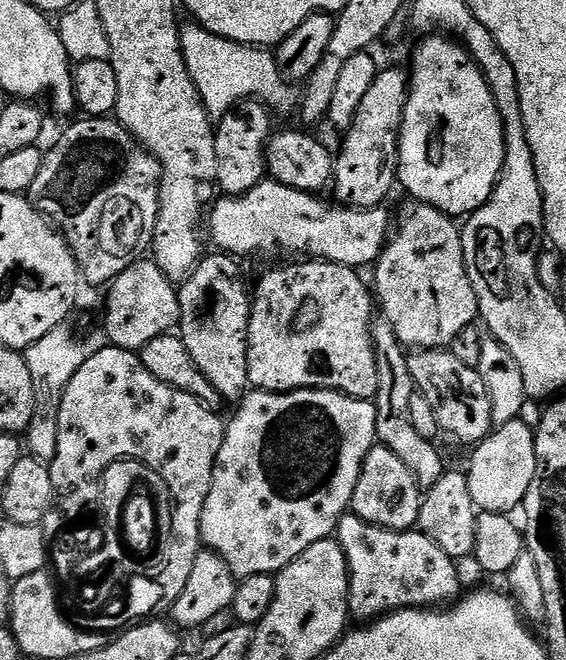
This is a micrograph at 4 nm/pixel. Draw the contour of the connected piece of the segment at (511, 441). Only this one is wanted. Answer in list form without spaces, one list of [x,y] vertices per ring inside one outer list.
[[[527,419],[511,420],[505,424],[493,427],[492,431],[471,449],[472,461],[466,467],[468,485],[470,486],[470,498],[476,503],[480,512],[503,512],[505,514],[515,513],[515,508],[519,504],[523,505],[527,501],[528,493],[532,491],[533,484],[536,483],[535,463],[528,464],[496,464],[496,456],[528,456],[536,455],[536,433],[533,425],[526,422]]]

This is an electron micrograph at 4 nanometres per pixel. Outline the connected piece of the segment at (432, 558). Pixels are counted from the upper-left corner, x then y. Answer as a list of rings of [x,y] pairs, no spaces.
[[[346,514],[338,522],[334,538],[346,554],[348,610],[353,621],[371,622],[401,608],[435,609],[461,595],[456,562],[424,532],[395,532]]]

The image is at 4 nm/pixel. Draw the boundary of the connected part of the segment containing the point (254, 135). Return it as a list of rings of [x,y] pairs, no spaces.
[[[255,98],[239,100],[225,116],[219,117],[215,125],[214,158],[218,158],[215,185],[224,196],[246,194],[266,178],[264,112],[266,113],[265,105]]]

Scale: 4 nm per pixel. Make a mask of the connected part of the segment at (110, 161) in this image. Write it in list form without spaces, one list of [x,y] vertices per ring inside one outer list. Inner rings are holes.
[[[80,118],[60,136],[60,141],[44,152],[42,170],[34,178],[26,199],[58,229],[67,240],[80,267],[83,283],[112,283],[126,266],[141,259],[151,249],[160,197],[160,164],[115,118]]]

